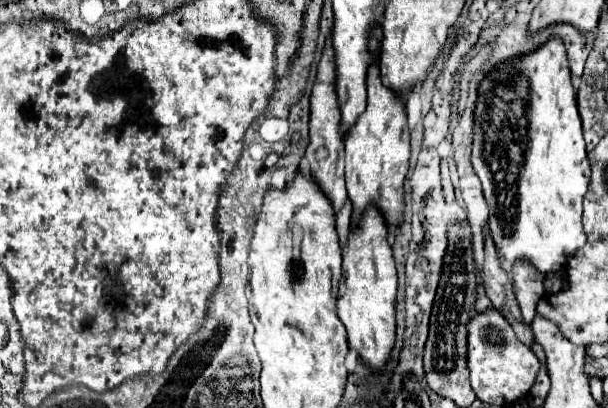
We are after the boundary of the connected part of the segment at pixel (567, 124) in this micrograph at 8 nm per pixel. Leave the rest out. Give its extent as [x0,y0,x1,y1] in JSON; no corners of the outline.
[471,37,591,273]

